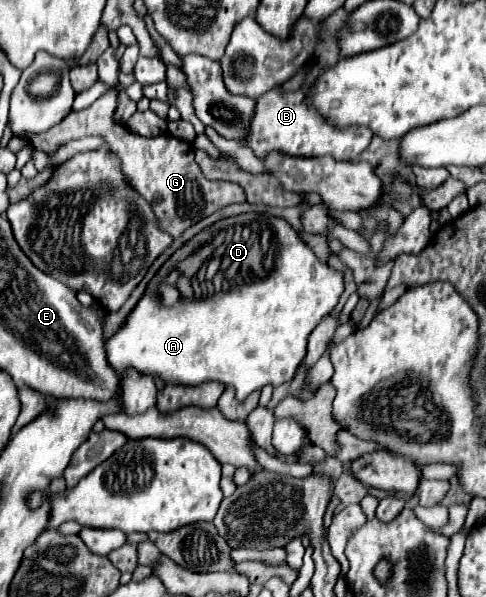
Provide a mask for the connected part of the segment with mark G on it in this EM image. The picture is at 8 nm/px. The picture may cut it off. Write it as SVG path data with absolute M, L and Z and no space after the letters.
M109 90L103 96L99 96L89 108L81 112L71 112L65 116L53 130L47 130L45 134L29 136L33 140L33 146L55 154L63 144L69 140L85 138L85 136L99 136L109 146L109 150L119 158L121 172L125 174L129 186L137 190L153 208L159 228L173 238L177 238L181 232L185 232L189 226L199 222L201 218L213 214L219 208L225 208L233 202L245 202L245 190L237 186L235 182L213 182L207 180L197 162L195 162L195 148L191 142L179 140L171 134L159 134L159 136L141 136L131 132L125 124L115 120L115 108L117 108L117 90Z

